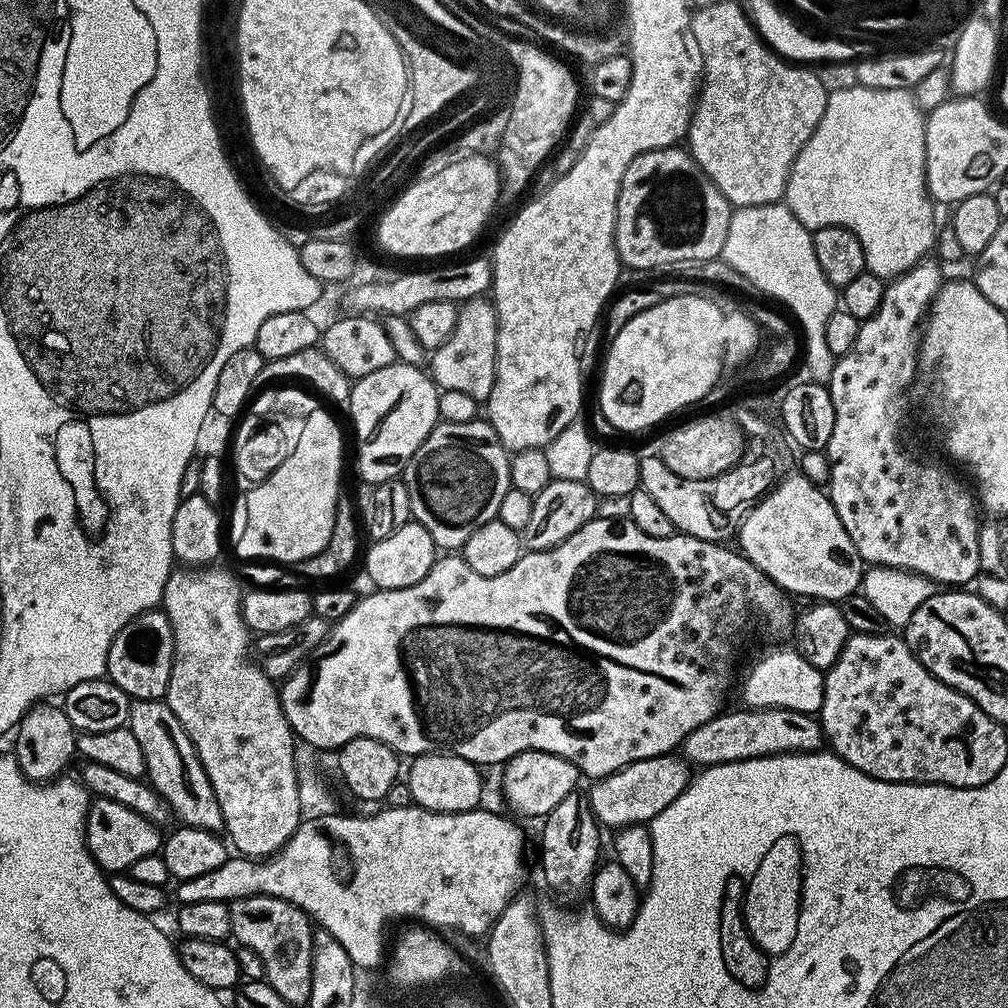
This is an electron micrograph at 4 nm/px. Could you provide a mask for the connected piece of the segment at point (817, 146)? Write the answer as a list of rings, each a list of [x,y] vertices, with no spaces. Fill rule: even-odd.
[[[840,86],[840,89],[829,91],[826,110],[806,146],[796,155],[796,160],[792,163],[792,172],[788,175],[788,187],[784,189],[783,199],[788,208],[809,230],[825,228],[826,226],[842,226],[862,242],[862,250],[866,254],[866,269],[881,280],[888,282],[893,278],[901,276],[902,273],[910,271],[914,265],[920,263],[933,251],[937,242],[938,223],[936,216],[932,213],[934,201],[928,195],[926,186],[926,146],[924,145],[924,121],[925,113],[920,111],[916,100],[912,97],[909,89],[870,89],[861,86]]]

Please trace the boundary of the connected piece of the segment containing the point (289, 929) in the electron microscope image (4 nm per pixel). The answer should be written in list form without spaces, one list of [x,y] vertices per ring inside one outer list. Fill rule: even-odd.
[[[243,896],[230,904],[230,922],[233,941],[242,948],[249,948],[264,967],[263,979],[267,980],[286,1002],[293,1006],[307,1005],[312,989],[312,934],[313,921],[308,913],[296,904],[277,896]]]

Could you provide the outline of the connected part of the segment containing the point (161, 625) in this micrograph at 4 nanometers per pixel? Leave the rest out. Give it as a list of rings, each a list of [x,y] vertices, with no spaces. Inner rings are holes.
[[[149,610],[135,616],[114,638],[108,651],[107,679],[132,700],[164,700],[168,695],[174,638],[168,615],[163,610]]]

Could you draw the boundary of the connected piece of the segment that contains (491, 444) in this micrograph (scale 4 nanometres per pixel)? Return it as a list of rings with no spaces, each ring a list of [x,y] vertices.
[[[477,418],[475,420],[471,420],[470,422],[454,422],[453,424],[445,424],[443,422],[437,423],[436,429],[432,431],[428,437],[426,438],[426,442],[422,442],[422,446],[420,449],[415,454],[414,457],[414,468],[416,464],[416,488],[415,491],[418,493],[420,491],[420,496],[422,499],[424,499],[424,504],[426,507],[428,507],[428,512],[432,516],[424,516],[424,517],[419,517],[418,522],[428,531],[430,534],[430,538],[434,538],[434,542],[436,543],[437,549],[440,550],[460,550],[463,549],[464,543],[466,542],[466,538],[470,538],[470,534],[474,534],[474,530],[478,530],[481,528],[482,525],[490,523],[491,520],[497,519],[500,514],[500,507],[502,506],[502,498],[506,498],[506,494],[508,493],[509,488],[512,487],[512,479],[510,478],[510,466],[512,465],[512,461],[510,459],[510,452],[509,449],[505,448],[503,442],[498,438],[498,434],[496,433],[495,430],[492,429],[491,424],[488,423],[487,419],[484,418]]]

